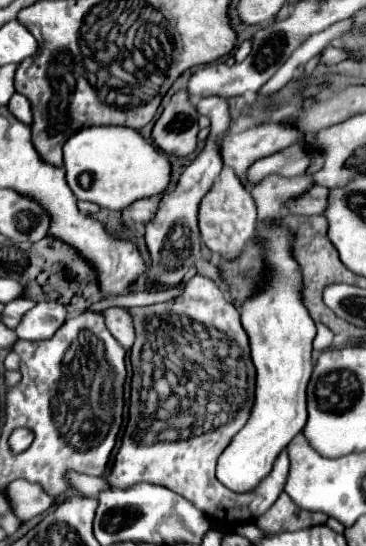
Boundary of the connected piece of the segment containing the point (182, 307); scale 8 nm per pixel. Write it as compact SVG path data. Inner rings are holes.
M194 275L190 281L184 283L182 295L164 303L156 303L150 307L142 309L128 309L130 315L134 317L134 329L138 331L138 339L134 347L130 349L130 361L134 369L134 377L130 383L130 407L128 407L128 423L122 433L122 443L116 451L112 471L108 473L108 481L114 483L116 487L130 487L134 483L154 483L168 487L170 491L182 495L184 499L192 501L200 511L204 511L212 523L226 527L226 529L236 529L238 525L246 525L252 521L250 505L252 505L252 495L254 495L254 523L260 515L264 515L278 499L282 483L286 481L288 473L288 453L286 449L280 451L280 455L274 461L272 471L254 487L254 491L248 493L236 493L230 491L228 487L222 487L222 483L216 477L216 459L224 453L224 449L230 445L232 437L246 425L250 417L250 409L254 403L254 387L256 387L256 369L250 359L249 339L246 331L240 325L240 313L238 309L226 301L218 285L204 277L204 275ZM162 313L184 313L186 317L218 329L222 335L224 343L224 357L202 357L202 359L186 359L178 355L178 349L170 347L172 345L172 325L166 333ZM166 377L176 377L176 381L164 383Z

